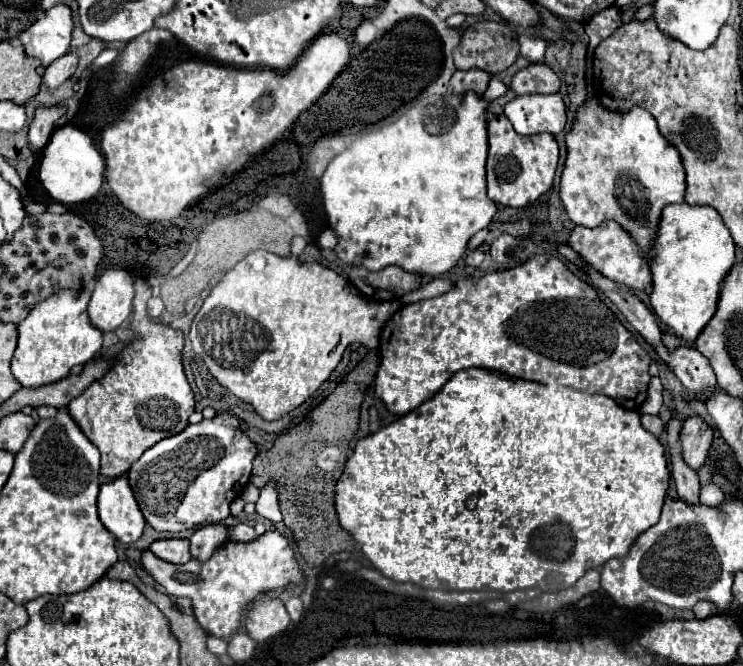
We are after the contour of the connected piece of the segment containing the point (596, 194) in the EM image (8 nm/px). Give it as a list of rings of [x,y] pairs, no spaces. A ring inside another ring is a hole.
[[[596,100],[584,102],[578,110],[574,128],[566,136],[566,148],[568,148],[568,156],[566,156],[566,164],[562,172],[562,182],[560,182],[560,198],[568,218],[574,224],[588,226],[588,228],[600,226],[606,220],[618,222],[638,242],[640,250],[652,262],[650,252],[658,236],[662,210],[668,204],[682,204],[684,192],[686,192],[686,180],[684,180],[680,154],[674,146],[668,144],[668,140],[662,138],[654,116],[648,110],[638,106],[628,110],[628,114],[618,114],[618,112],[606,110]]]

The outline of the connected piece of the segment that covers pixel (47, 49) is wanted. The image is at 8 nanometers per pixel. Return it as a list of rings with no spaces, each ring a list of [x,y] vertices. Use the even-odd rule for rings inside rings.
[[[56,4],[48,10],[48,16],[36,20],[28,30],[20,34],[24,54],[42,62],[38,72],[44,72],[46,66],[50,66],[54,60],[68,52],[70,32],[72,12],[66,4]]]

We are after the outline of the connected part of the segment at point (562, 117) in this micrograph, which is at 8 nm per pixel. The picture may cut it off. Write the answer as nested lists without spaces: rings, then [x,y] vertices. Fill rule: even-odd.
[[[560,94],[516,96],[506,104],[504,114],[522,136],[538,132],[560,134],[566,126],[566,106]]]

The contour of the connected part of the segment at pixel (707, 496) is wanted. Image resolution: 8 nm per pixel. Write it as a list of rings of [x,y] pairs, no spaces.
[[[706,484],[702,488],[702,504],[710,506],[710,508],[718,508],[724,502],[726,502],[726,494],[716,484]]]

